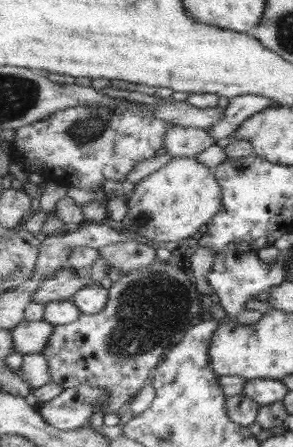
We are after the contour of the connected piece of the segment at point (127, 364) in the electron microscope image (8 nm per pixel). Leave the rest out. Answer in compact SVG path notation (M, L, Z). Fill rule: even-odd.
M157 260L151 267L143 267L131 271L110 287L109 304L96 314L82 313L75 323L55 326L55 333L49 339L49 347L41 354L49 360L49 368L53 379L65 389L79 384L89 383L93 387L101 386L109 390L111 403L105 405L104 413L117 413L126 408L127 404L139 393L144 385L150 382L157 366L163 357L169 353L180 341L183 335L199 321L197 315L201 311L201 299L195 283L191 277L179 269L162 260Z

